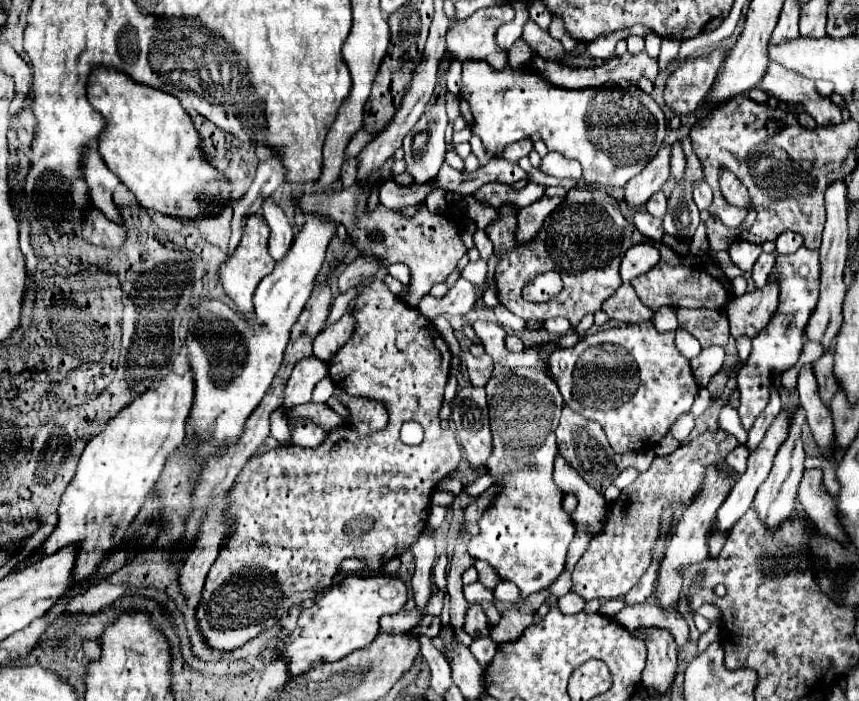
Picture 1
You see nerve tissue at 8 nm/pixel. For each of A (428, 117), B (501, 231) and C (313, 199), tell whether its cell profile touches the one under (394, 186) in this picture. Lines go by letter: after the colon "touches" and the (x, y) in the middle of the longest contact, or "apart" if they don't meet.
A: touches (414, 179)
B: apart
C: touches (389, 207)

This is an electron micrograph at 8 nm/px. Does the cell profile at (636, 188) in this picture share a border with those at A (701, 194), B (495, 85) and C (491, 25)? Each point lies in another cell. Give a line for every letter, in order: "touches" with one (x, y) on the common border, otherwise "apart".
A: apart
B: touches (646, 163)
C: apart

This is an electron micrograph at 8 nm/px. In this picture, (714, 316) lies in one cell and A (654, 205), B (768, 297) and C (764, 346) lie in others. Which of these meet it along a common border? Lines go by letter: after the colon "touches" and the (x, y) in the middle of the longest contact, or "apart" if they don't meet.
A: apart
B: touches (728, 322)
C: apart

